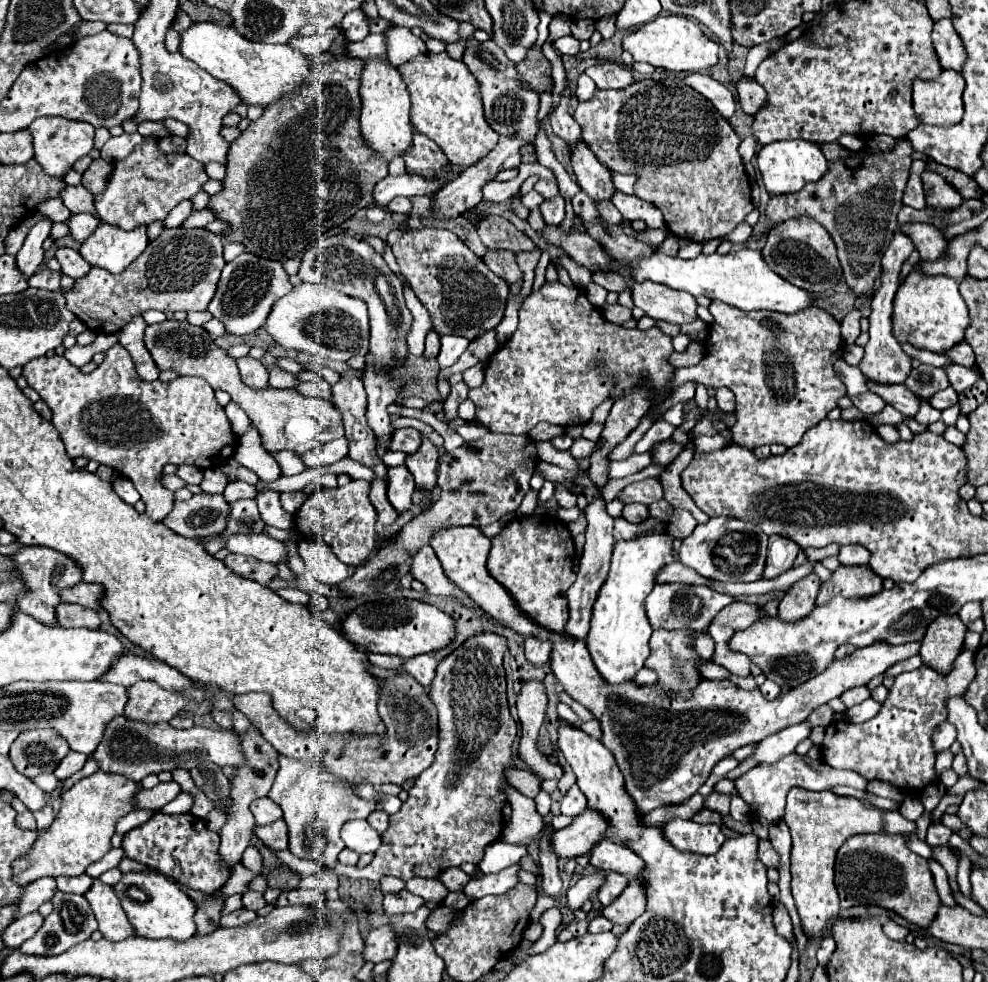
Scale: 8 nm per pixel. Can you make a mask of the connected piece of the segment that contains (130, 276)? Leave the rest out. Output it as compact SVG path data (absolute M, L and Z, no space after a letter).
M204 227L164 229L158 239L150 241L146 251L122 273L114 275L92 267L88 275L74 281L70 291L62 291L66 307L94 333L118 333L132 317L148 309L162 313L204 311L214 297L220 271L224 267L222 235Z

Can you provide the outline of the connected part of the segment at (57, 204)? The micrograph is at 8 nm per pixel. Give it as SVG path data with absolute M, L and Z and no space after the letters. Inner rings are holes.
M46 199L46 203L38 205L38 213L42 215L50 215L52 221L64 221L68 219L68 209L64 207L62 199Z

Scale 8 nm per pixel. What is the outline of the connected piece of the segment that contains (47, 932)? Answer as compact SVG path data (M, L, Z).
M56 893L52 897L54 911L44 919L44 925L38 929L38 933L22 943L20 951L26 955L60 955L62 951L68 951L70 947L90 939L90 935L98 929L96 917L90 909L90 903L84 895L68 895L68 893Z

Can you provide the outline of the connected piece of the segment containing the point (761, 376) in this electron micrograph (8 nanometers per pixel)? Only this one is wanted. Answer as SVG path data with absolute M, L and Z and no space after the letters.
M712 301L710 313L714 321L706 337L704 359L694 367L678 369L674 383L684 385L686 381L696 381L706 387L728 387L736 395L734 415L736 419L742 419L730 429L734 443L748 447L750 451L754 451L754 447L774 443L794 447L800 443L806 429L814 427L834 407L838 407L838 399L846 395L846 385L838 379L834 363L842 359L844 341L840 337L840 323L826 309L808 307L794 315L782 315L776 311L740 311L722 301Z

